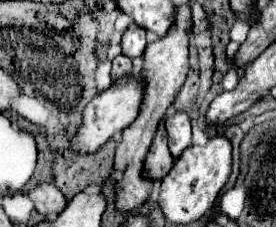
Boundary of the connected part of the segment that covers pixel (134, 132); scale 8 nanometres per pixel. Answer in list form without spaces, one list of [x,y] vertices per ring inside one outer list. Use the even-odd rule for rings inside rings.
[[[176,17],[176,21],[178,23],[174,23],[164,37],[156,39],[154,43],[148,43],[148,47],[144,51],[144,65],[140,71],[140,77],[144,81],[144,87],[142,87],[144,99],[140,105],[140,113],[138,113],[136,121],[122,131],[122,141],[116,147],[114,169],[124,171],[124,179],[118,183],[118,195],[116,195],[116,207],[122,211],[132,211],[148,199],[152,181],[142,179],[144,159],[146,159],[146,153],[152,145],[158,123],[162,121],[168,107],[172,105],[172,101],[180,93],[182,83],[188,73],[188,39],[190,39],[190,31],[192,31],[192,19],[190,17]]]

